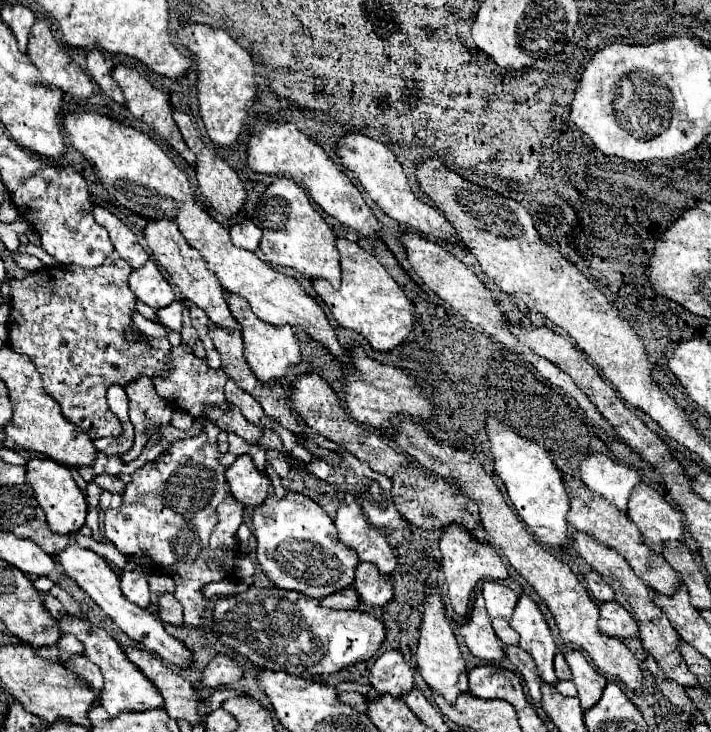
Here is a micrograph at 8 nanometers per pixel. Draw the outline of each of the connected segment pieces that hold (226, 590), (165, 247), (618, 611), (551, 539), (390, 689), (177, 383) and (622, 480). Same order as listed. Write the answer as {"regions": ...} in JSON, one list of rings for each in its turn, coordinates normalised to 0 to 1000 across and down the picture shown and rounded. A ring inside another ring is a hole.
{"regions":[[[[311,792],[311,795],[291,798],[286,803],[286,811],[291,817],[300,817],[300,814],[325,814],[325,811],[331,811],[331,806],[333,806],[333,795],[328,795],[328,792]]],[[[210,301],[204,314],[201,314],[201,322],[204,322],[204,331],[212,339],[215,350],[235,369],[238,380],[243,383],[243,388],[249,391],[249,396],[257,402],[260,410],[266,410],[269,415],[288,423],[300,443],[316,445],[316,448],[325,448],[325,451],[336,451],[336,440],[322,426],[322,418],[316,413],[316,399],[314,399],[308,383],[302,380],[300,372],[291,369],[291,361],[280,350],[280,344],[274,344],[274,339],[269,339],[260,331],[260,325],[249,314],[246,303],[241,303],[241,301]]],[[[865,820],[848,822],[842,828],[842,858],[845,863],[871,874],[890,872],[899,863],[899,855],[893,852],[890,842]]],[[[685,568],[682,587],[691,607],[691,626],[696,634],[696,648],[707,656],[710,669],[730,708],[747,721],[747,727],[764,743],[789,749],[803,735],[803,719],[795,708],[800,699],[800,680],[789,656],[789,645],[775,631],[769,615],[724,593],[716,582],[710,582],[707,577],[699,577],[693,568]]],[[[544,888],[527,902],[519,918],[519,932],[536,951],[567,951],[581,940],[581,915],[558,888]]],[[[249,473],[241,478],[241,514],[238,516],[218,516],[221,538],[235,546],[243,557],[255,557],[266,563],[271,571],[286,568],[286,552],[302,552],[305,557],[322,557],[314,527],[319,522],[319,511],[308,503],[294,503],[291,492],[277,489],[266,475]]],[[[842,617],[828,620],[814,634],[814,645],[823,664],[845,675],[859,689],[865,689],[873,699],[882,697],[882,683],[887,678],[887,669],[893,667],[893,661],[902,658],[893,642],[873,637]]]]}

